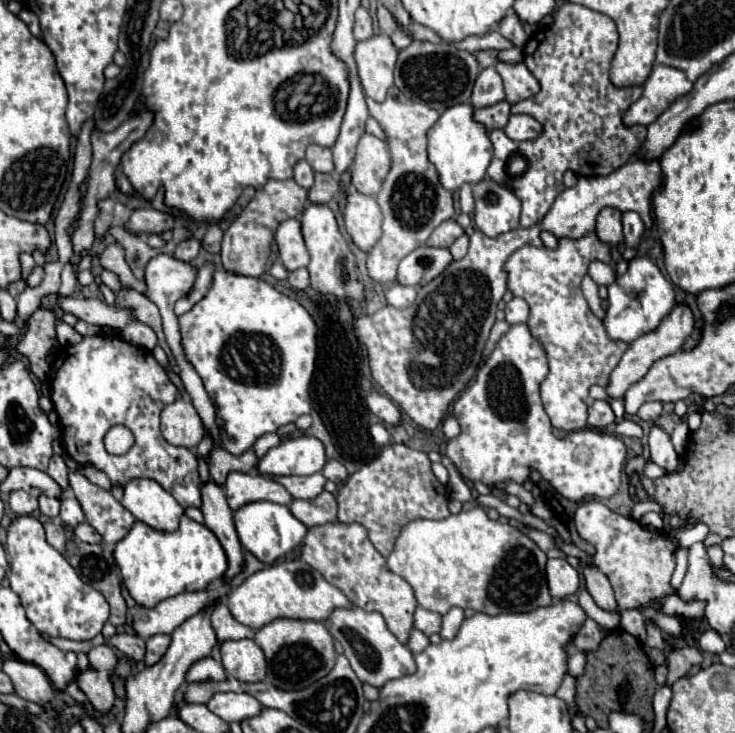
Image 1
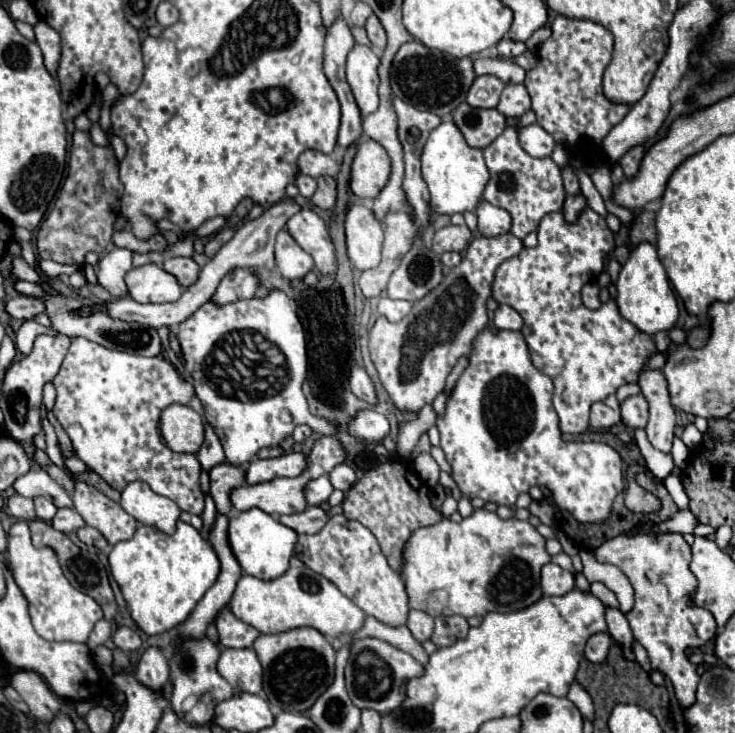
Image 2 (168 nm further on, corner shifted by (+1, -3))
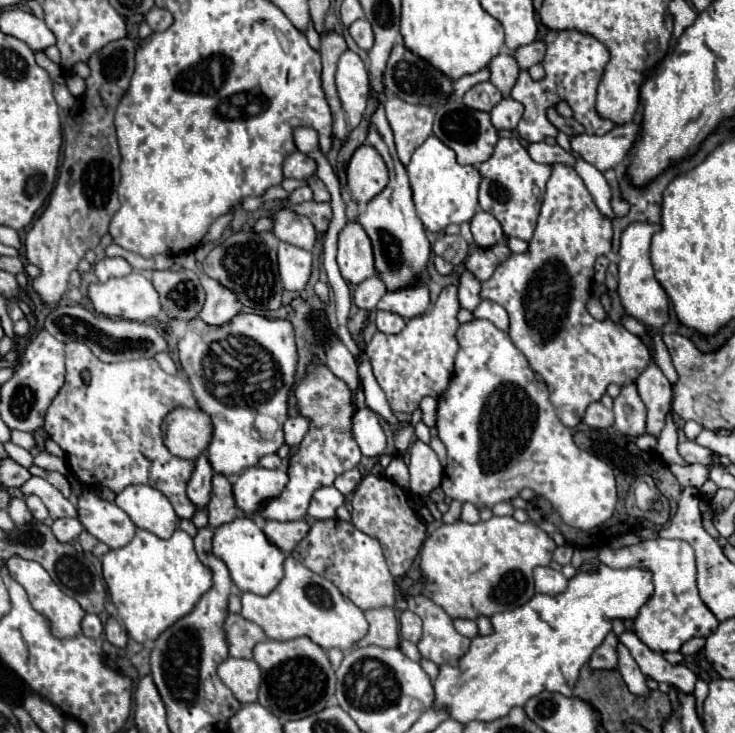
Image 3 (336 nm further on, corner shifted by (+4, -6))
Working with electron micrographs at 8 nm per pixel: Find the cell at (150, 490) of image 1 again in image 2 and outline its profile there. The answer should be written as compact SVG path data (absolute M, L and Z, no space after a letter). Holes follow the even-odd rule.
M133 481L121 493L121 507L137 521L173 535L181 509L169 497L157 495L147 483Z

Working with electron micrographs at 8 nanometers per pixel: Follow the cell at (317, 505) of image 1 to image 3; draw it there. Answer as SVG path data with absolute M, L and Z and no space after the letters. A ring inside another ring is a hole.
M266 520L262 530L270 538L270 542L274 542L284 554L290 554L292 548L308 534L310 524L306 520L294 520L294 522L270 522L270 520Z

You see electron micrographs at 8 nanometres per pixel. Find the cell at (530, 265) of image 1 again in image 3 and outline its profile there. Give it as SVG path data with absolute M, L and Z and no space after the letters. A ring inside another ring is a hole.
M552 166L552 176L546 184L546 196L538 216L538 226L528 248L530 250L524 254L512 254L496 268L490 280L482 282L480 298L494 300L506 308L510 316L508 334L514 346L528 358L530 368L546 382L552 406L560 422L568 428L576 428L584 416L584 410L604 396L608 384L634 384L640 376L640 370L652 362L652 356L648 354L648 346L644 346L644 342L640 342L640 338L628 332L622 324L616 324L610 318L596 320L586 310L594 276L594 262L598 256L610 252L612 248L612 222L598 212L590 192L572 166Z

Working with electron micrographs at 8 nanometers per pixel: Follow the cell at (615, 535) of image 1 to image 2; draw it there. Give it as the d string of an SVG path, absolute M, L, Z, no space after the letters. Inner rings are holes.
M677 533L661 535L619 535L605 541L595 557L601 563L617 565L631 581L635 589L635 607L627 621L633 629L635 639L647 649L651 667L669 677L675 689L675 697L681 709L687 709L695 703L695 691L699 683L697 667L687 661L685 649L695 645L705 645L717 635L717 623L707 609L695 607L691 597L697 587L697 579L689 569L691 547Z

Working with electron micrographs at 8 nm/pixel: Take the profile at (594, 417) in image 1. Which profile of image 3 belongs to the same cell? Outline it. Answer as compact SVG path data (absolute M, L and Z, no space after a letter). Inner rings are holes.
M594 402L586 408L584 422L590 428L610 428L614 424L614 414L612 414L612 410L604 408L600 402Z

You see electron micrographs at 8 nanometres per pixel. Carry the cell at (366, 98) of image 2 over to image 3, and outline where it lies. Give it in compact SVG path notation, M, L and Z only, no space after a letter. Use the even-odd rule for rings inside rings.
M346 50L338 60L338 72L336 72L336 86L338 96L342 102L342 108L346 112L348 128L356 128L366 112L366 102L370 96L370 82L368 82L368 70L362 62L362 58Z

